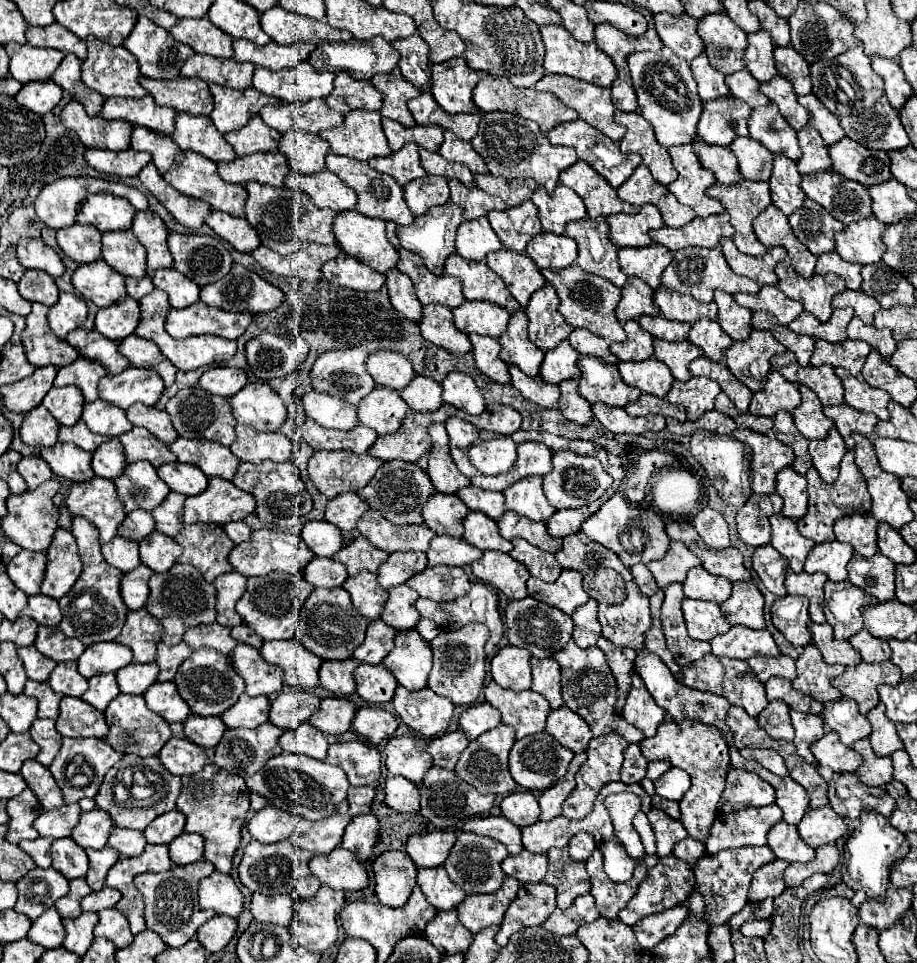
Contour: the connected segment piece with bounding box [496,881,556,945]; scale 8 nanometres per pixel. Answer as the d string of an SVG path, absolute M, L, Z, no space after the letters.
M542 881L520 885L516 899L510 903L504 915L500 931L496 933L496 943L506 945L512 933L526 927L542 925L554 909L556 909L556 889L552 889L552 885Z

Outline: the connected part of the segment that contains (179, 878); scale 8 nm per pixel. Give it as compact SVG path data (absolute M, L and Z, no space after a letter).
M200 859L192 865L172 867L166 873L136 875L134 885L140 889L146 901L146 913L144 913L146 927L156 931L168 947L180 947L188 943L196 935L198 927L216 915L212 909L202 909L198 905L198 881L202 877L212 875L212 871L214 871L214 865L206 859Z

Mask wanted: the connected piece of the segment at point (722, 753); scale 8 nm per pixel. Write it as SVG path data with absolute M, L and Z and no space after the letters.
M664 721L652 739L644 739L640 743L640 749L648 761L654 761L658 757L668 757L668 761L674 767L680 767L690 775L692 785L690 785L688 793L680 799L680 809L682 809L680 821L686 827L690 837L704 841L708 837L708 829L712 827L712 823L716 819L716 805L724 791L724 779L726 779L726 771L730 767L728 745L726 745L722 733L716 727L710 727L704 723Z

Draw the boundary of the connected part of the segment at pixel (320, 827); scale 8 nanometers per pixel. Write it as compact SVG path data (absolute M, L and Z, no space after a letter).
M350 813L348 815L332 815L322 821L302 819L298 823L298 827L294 829L294 833L290 835L290 839L296 847L312 851L314 855L330 853L332 849L336 849L340 845L344 827L348 825L348 819L352 819Z

